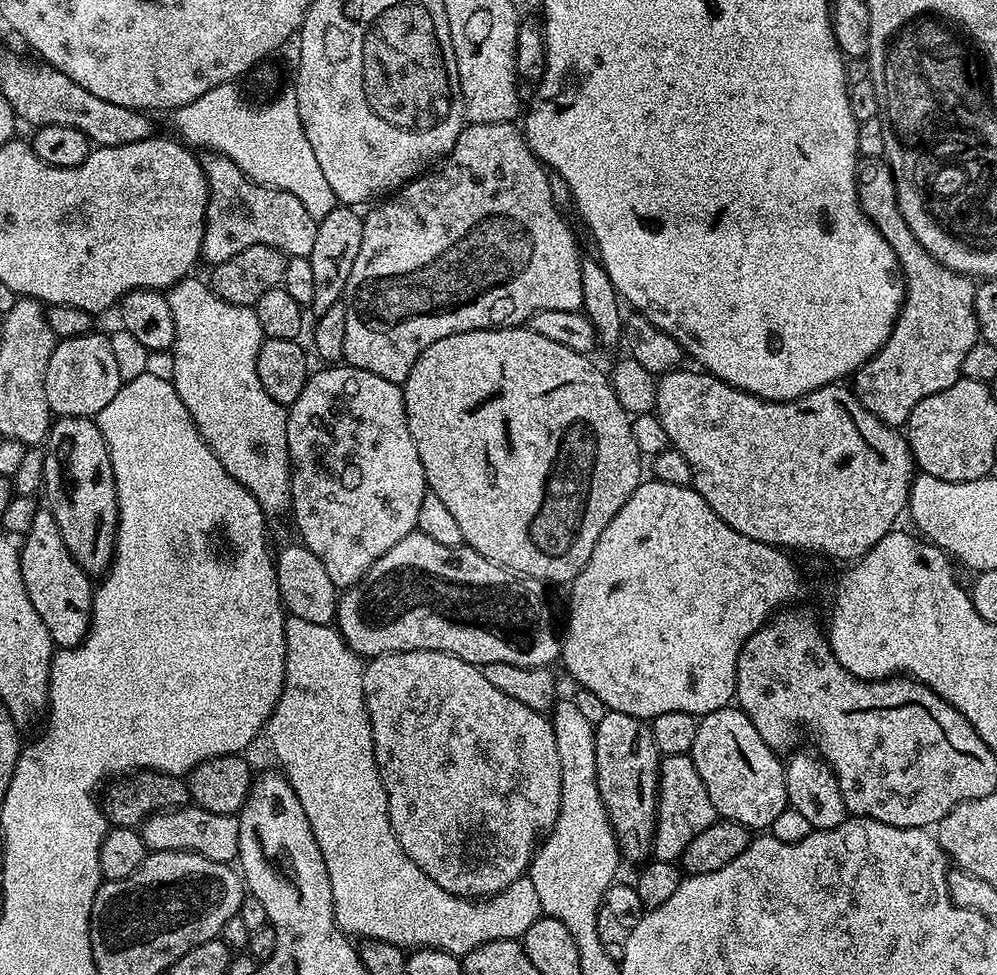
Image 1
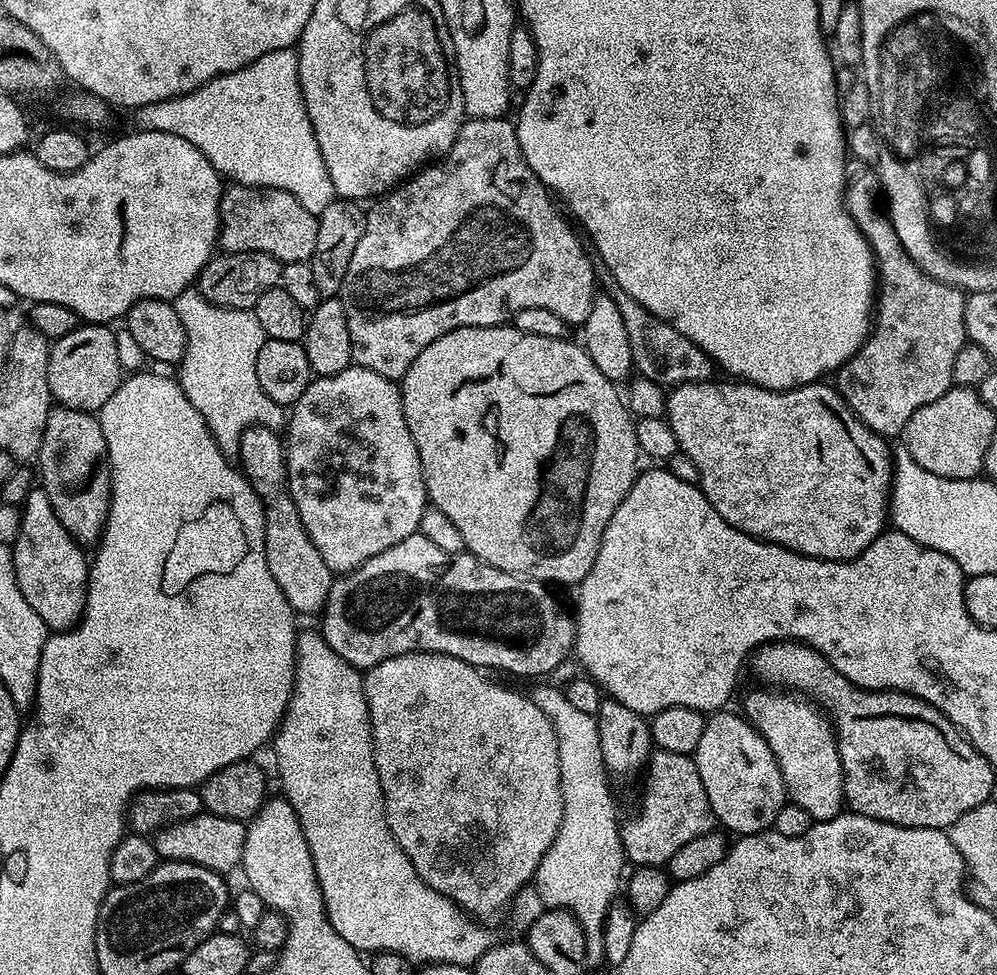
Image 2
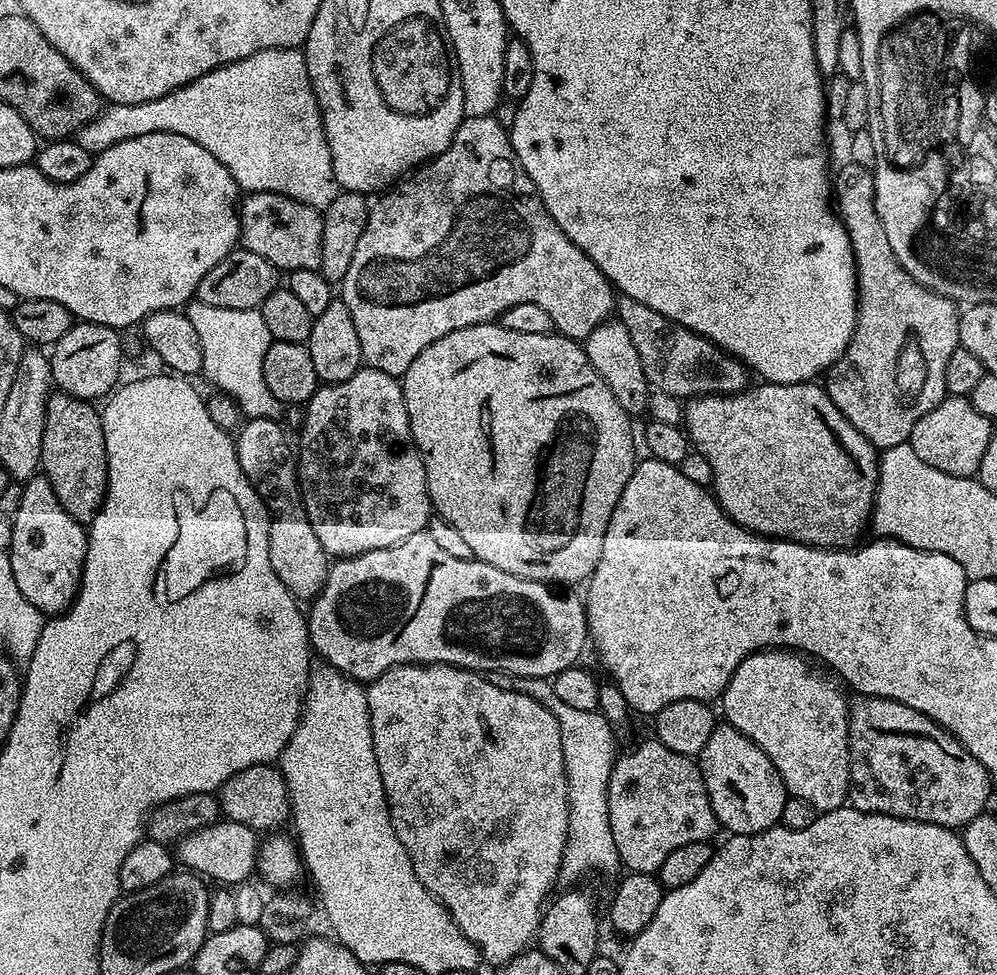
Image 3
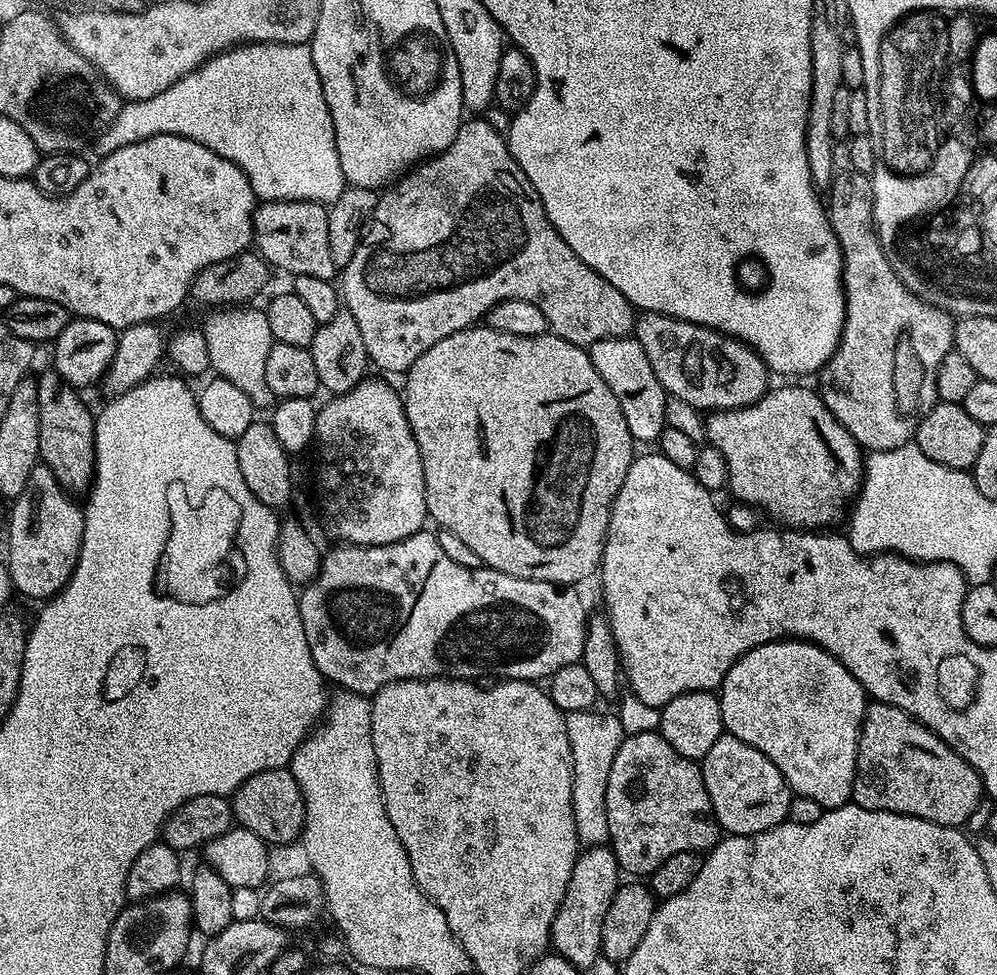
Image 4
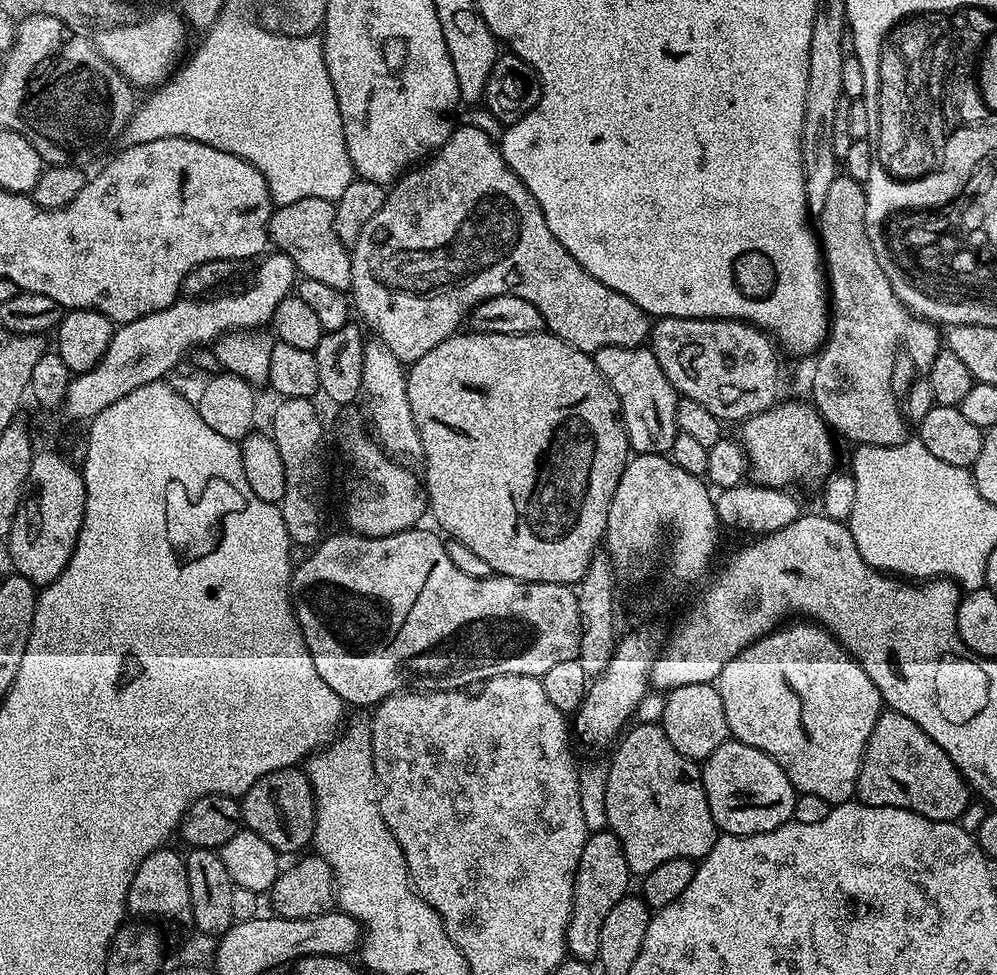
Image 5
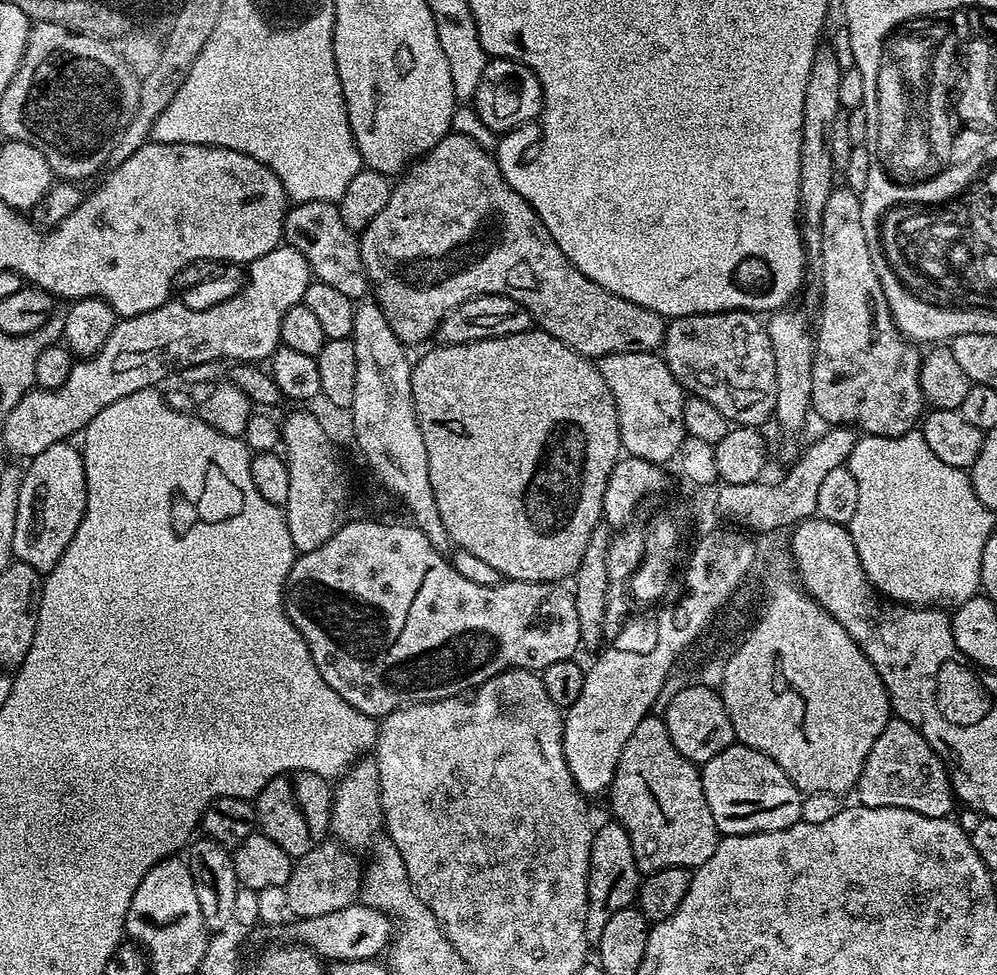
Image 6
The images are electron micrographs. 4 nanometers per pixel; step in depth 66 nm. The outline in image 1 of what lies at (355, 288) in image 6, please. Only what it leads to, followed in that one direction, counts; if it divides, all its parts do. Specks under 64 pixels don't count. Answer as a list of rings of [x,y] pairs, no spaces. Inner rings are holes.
[[[208,152],[203,157],[204,177],[208,180],[208,209],[206,210],[206,218],[204,219],[204,241],[200,247],[200,255],[206,261],[209,260],[209,265],[215,266],[226,262],[226,258],[234,258],[234,254],[242,254],[242,250],[246,250],[250,246],[270,246],[277,248],[279,252],[285,256],[307,256],[314,250],[314,238],[316,237],[317,221],[310,214],[310,210],[306,210],[306,206],[302,202],[298,202],[298,198],[294,198],[294,194],[283,192],[281,188],[268,188],[265,184],[255,184],[250,177],[242,170],[238,170],[238,166],[234,166],[234,162],[230,162],[230,158],[220,156],[217,152]]]

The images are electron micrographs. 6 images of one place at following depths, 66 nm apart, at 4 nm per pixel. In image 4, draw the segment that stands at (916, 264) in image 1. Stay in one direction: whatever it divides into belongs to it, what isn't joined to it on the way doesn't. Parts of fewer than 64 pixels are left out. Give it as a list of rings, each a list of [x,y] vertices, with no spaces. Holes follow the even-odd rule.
[[[837,171],[832,178],[832,187],[826,192],[828,221],[838,238],[838,246],[844,263],[844,325],[838,346],[832,357],[818,373],[818,391],[822,402],[846,426],[861,449],[868,452],[894,450],[903,444],[913,443],[918,426],[936,399],[938,366],[942,358],[953,351],[956,325],[949,312],[919,300],[898,278],[892,268],[888,253],[880,245],[880,239],[872,217],[872,178],[866,172]]]

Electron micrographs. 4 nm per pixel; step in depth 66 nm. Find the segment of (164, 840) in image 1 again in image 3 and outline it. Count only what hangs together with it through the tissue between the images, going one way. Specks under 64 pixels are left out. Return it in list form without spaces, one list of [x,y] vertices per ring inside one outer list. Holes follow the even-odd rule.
[[[223,818],[215,824],[206,826],[202,830],[194,830],[180,843],[175,845],[174,856],[180,860],[185,869],[196,873],[205,881],[213,882],[220,886],[235,886],[253,879],[258,868],[258,834],[250,826],[242,826],[242,822],[225,820]]]

